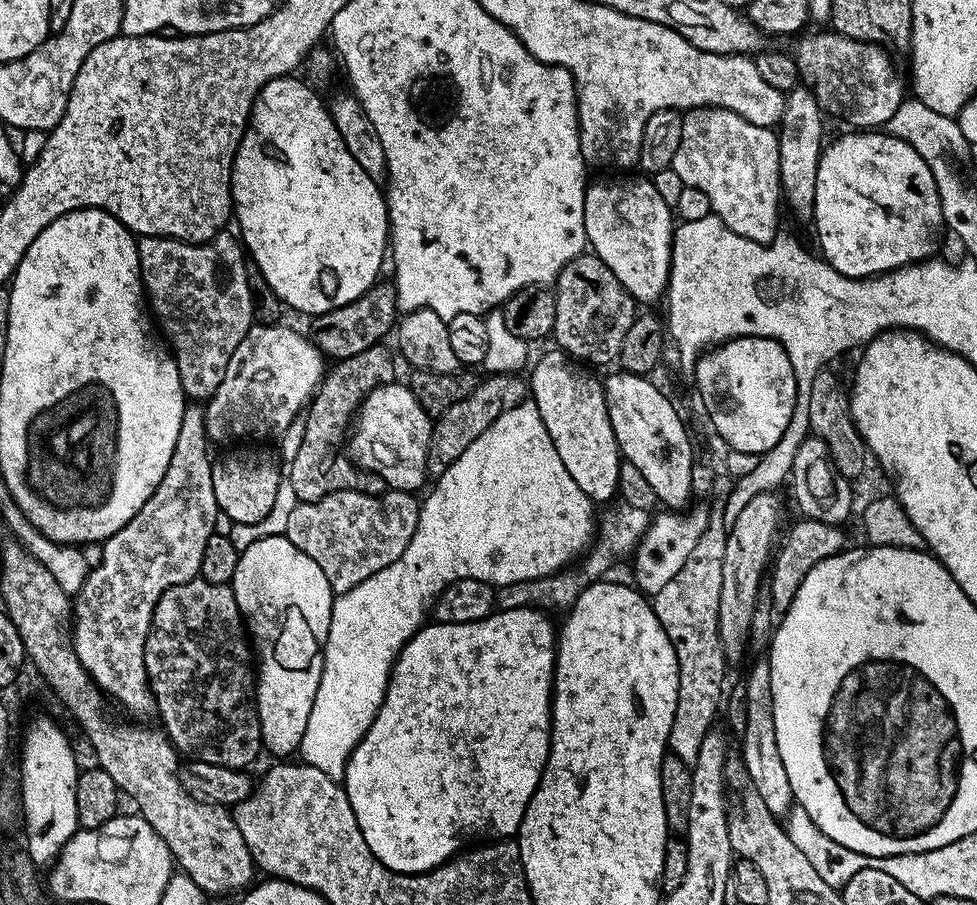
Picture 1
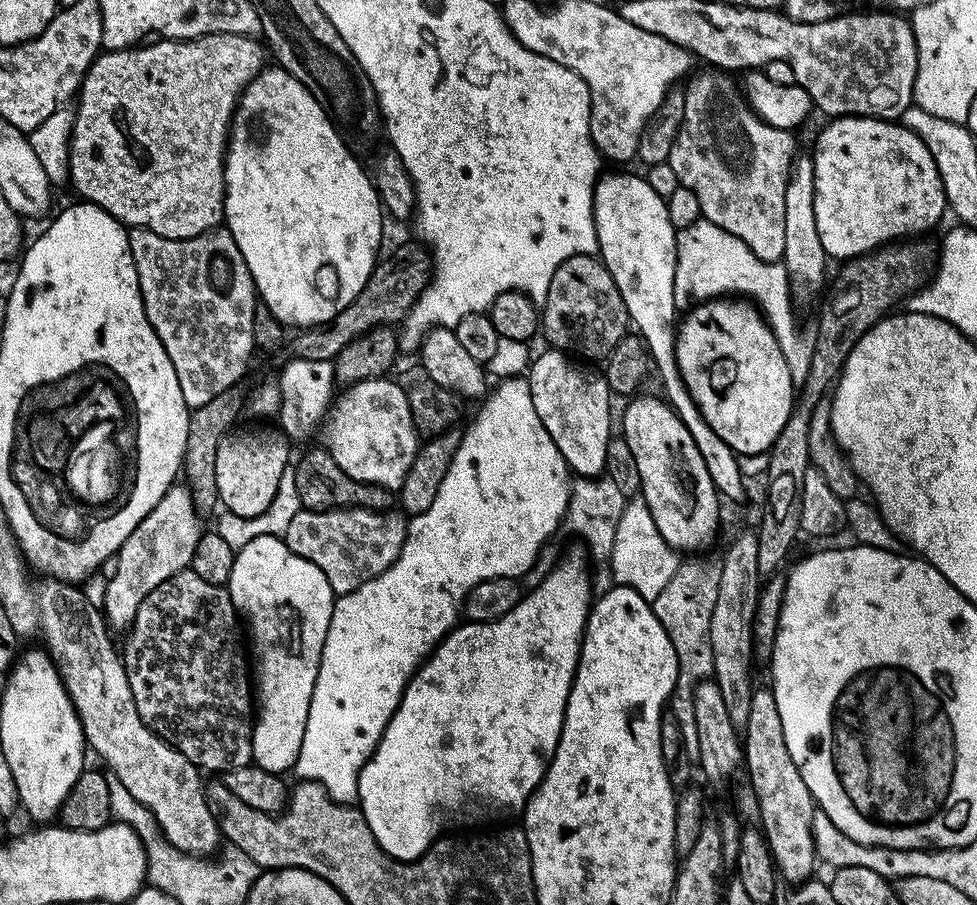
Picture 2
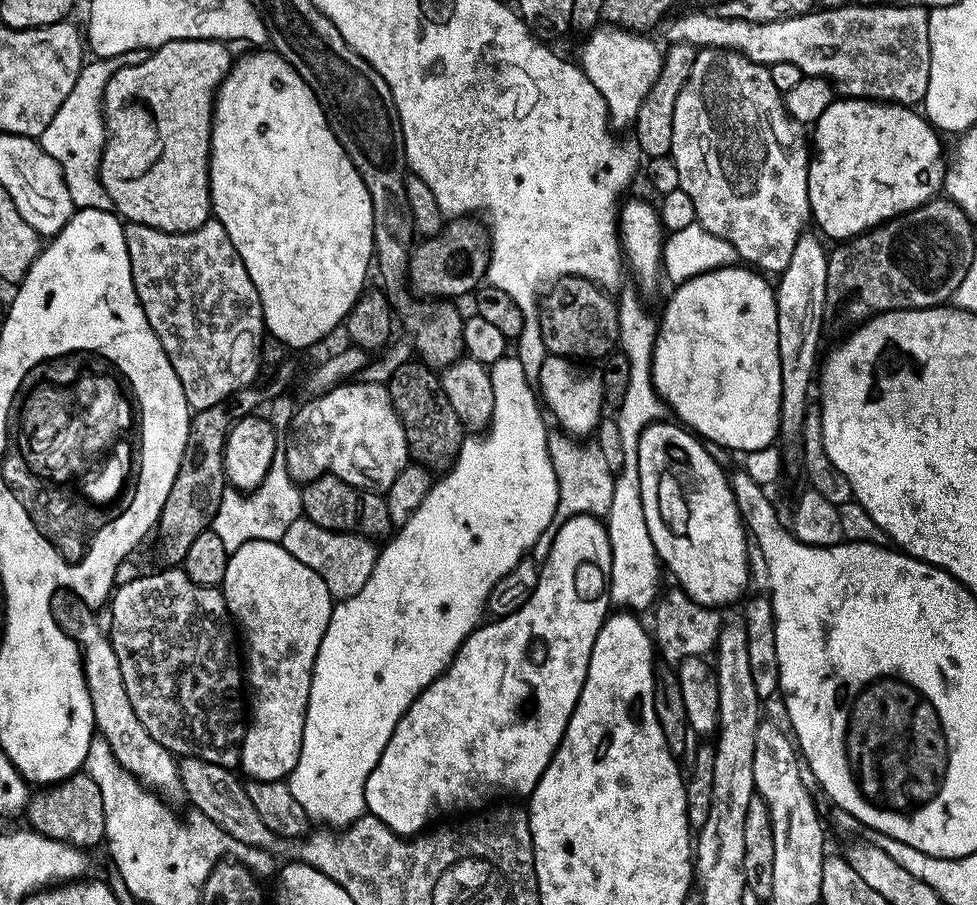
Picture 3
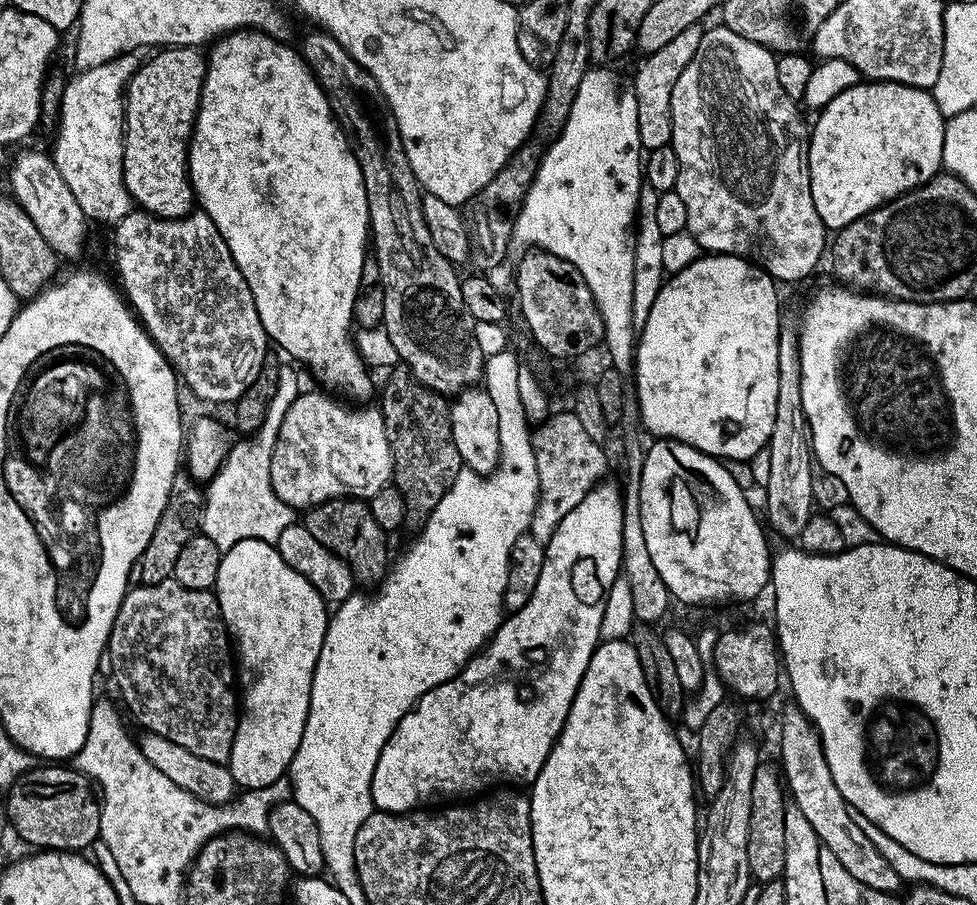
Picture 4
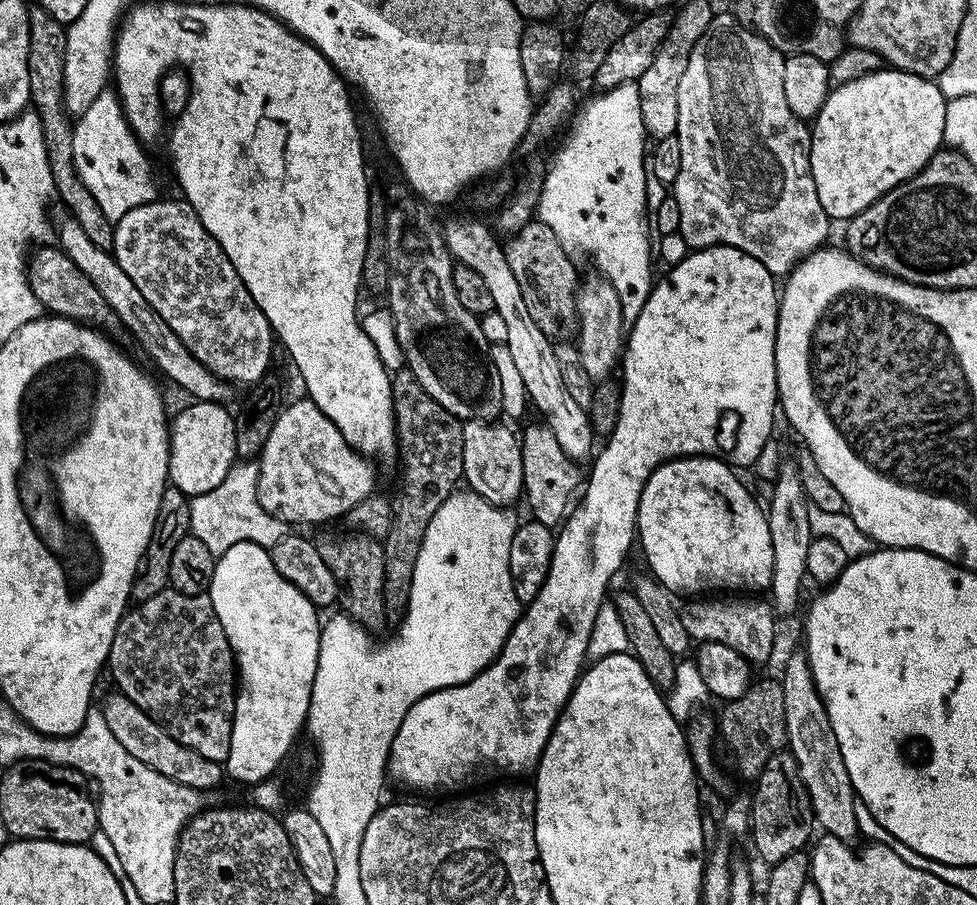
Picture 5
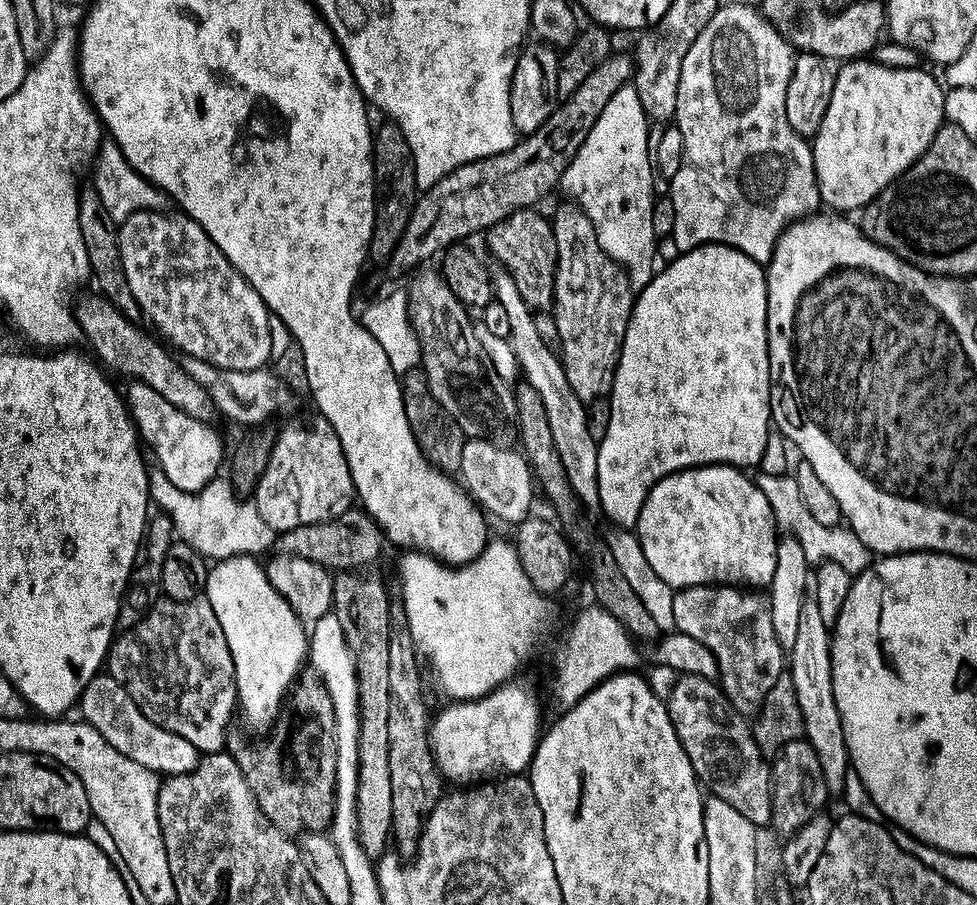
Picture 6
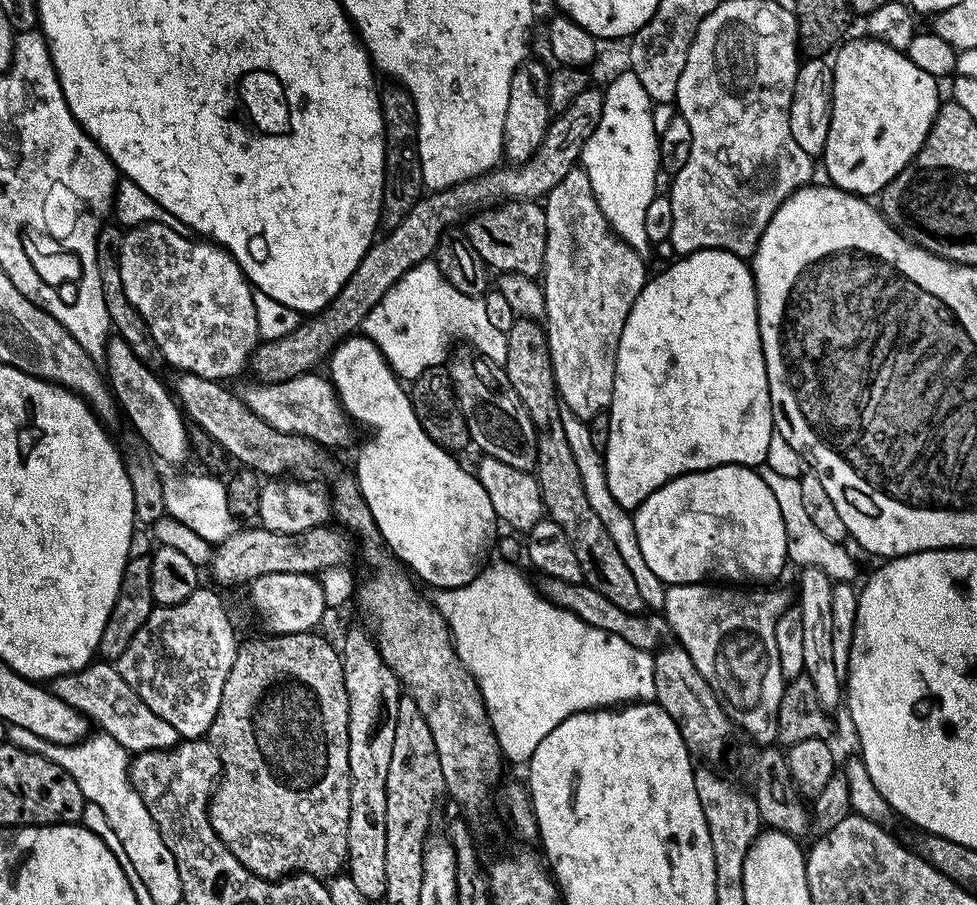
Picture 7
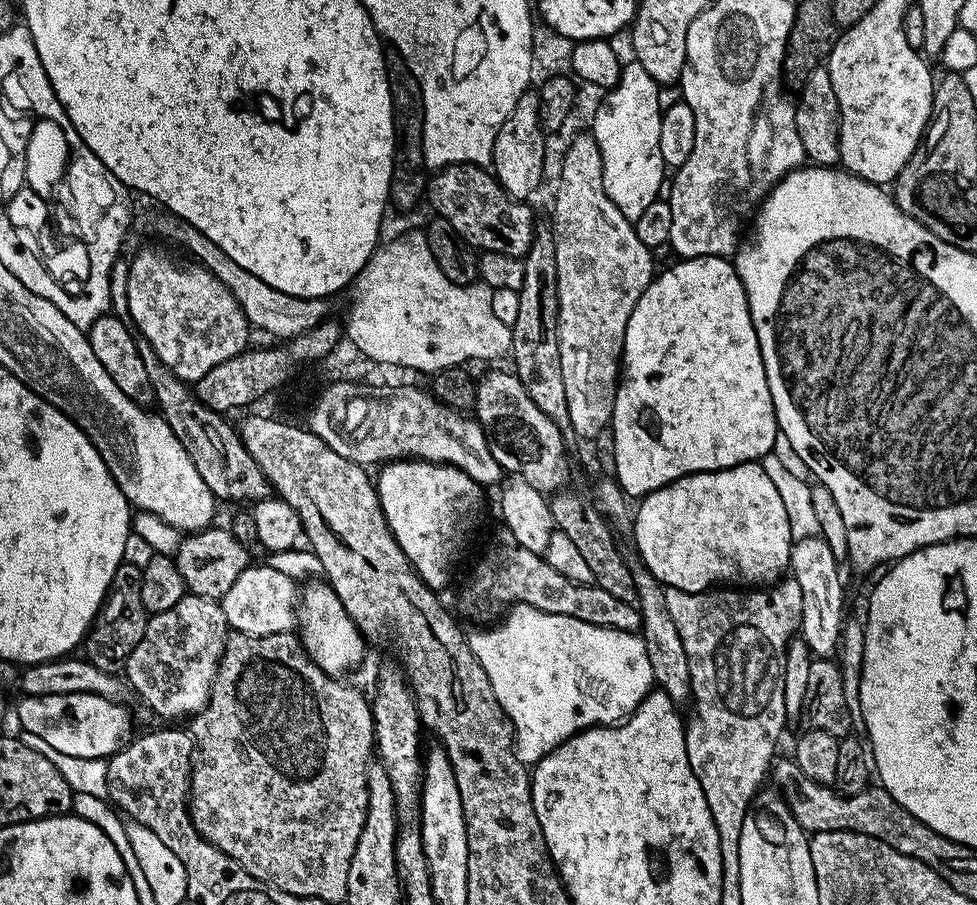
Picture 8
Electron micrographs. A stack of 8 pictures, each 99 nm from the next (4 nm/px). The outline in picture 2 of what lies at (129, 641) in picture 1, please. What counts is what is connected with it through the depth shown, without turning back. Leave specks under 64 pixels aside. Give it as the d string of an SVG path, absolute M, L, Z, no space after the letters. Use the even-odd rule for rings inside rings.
M177 482L166 490L162 502L158 502L158 506L154 506L154 510L150 510L142 522L138 522L134 534L126 538L116 553L116 569L112 577L107 577L104 585L102 611L109 629L131 628L138 614L138 606L142 606L142 598L146 598L150 590L162 586L166 578L185 571L191 565L194 546L198 546L202 535L200 519L201 513L194 506L187 483Z

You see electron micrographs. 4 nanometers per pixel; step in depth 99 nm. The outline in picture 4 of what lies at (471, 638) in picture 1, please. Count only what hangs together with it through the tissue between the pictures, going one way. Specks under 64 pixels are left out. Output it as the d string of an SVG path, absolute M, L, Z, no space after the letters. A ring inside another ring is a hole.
M608 483L597 484L590 490L590 494L586 494L586 498L582 498L582 502L578 502L578 506L574 506L574 510L570 510L570 514L566 514L566 518L562 518L562 522L558 522L558 530L554 530L550 542L544 546L542 574L538 578L538 586L534 589L534 594L530 594L530 602L526 602L526 606L522 606L522 610L511 613L507 618L501 620L500 629L491 636L487 645L469 660L467 666L453 680L442 682L437 688L431 688L398 722L398 726L392 731L392 737L380 751L378 766L374 766L372 803L379 811L407 814L431 805L428 803L435 796L472 798L485 790L495 789L497 786L531 786L538 778L538 774L542 770L554 742L560 737L562 726L570 714L570 706L574 702L574 694L582 682L582 674L586 674L586 666L590 666L590 658L594 654L596 645L601 643L600 627L602 626L602 614L606 607L606 595L622 572L624 497L619 487L616 489L614 485Z

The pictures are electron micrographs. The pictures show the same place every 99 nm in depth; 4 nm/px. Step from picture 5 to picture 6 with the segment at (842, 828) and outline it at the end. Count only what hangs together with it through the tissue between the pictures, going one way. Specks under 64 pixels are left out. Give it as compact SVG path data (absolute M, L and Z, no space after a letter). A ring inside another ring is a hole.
M805 599L800 611L798 634L790 649L790 675L794 682L794 692L798 694L798 710L802 710L805 739L815 750L829 793L838 794L844 789L845 774L850 765L838 706L834 706L831 649L830 625L822 622L822 613L818 611L815 599Z

